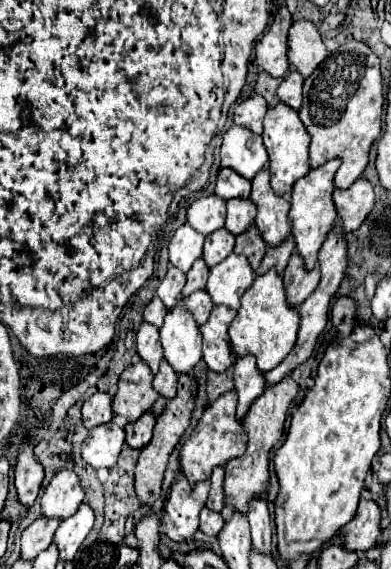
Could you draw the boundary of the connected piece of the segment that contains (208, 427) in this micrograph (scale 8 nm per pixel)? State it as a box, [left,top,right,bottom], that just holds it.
[180,391,248,511]

